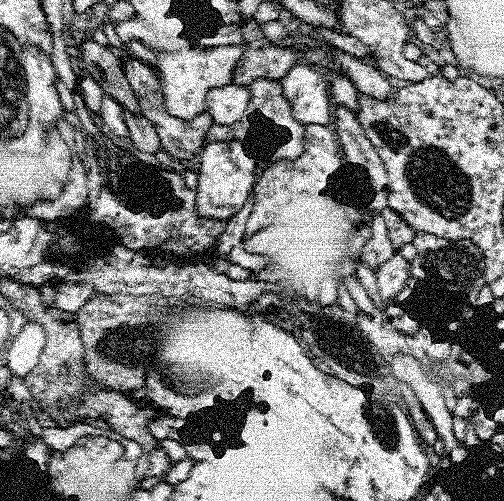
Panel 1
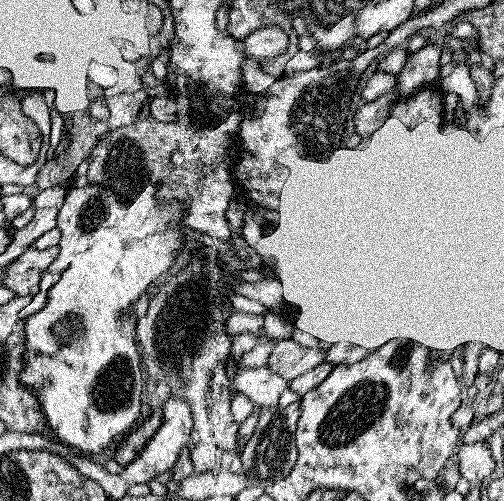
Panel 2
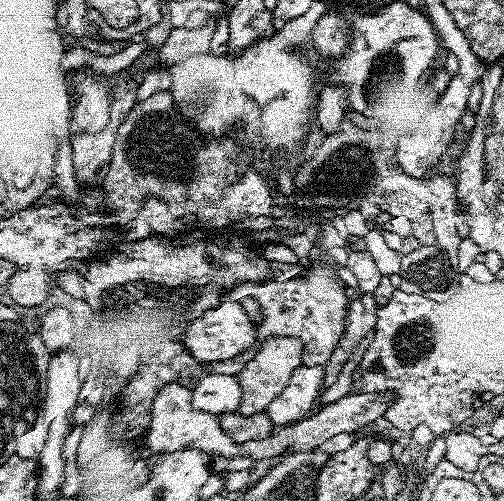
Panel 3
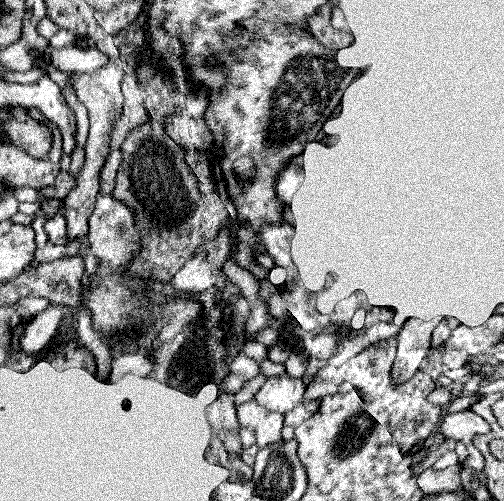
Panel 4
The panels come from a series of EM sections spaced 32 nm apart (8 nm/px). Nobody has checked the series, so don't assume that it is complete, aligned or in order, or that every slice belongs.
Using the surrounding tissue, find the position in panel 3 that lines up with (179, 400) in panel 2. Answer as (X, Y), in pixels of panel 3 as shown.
(398, 164)

